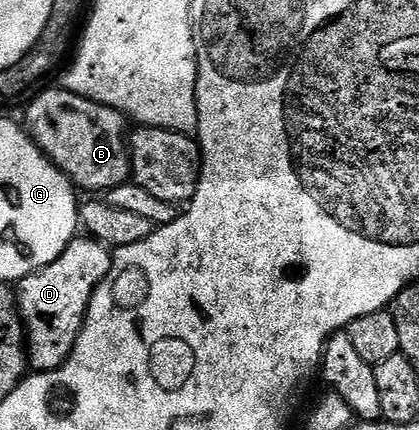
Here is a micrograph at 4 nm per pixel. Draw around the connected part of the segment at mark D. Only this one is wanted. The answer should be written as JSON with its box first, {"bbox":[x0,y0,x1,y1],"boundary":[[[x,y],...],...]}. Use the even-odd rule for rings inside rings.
{"bbox":[17,236,112,372],"boundary":[[[77,236],[57,260],[17,283],[19,314],[27,336],[27,360],[35,372],[59,370],[71,355],[95,289],[109,272],[112,251],[90,236]]]}

